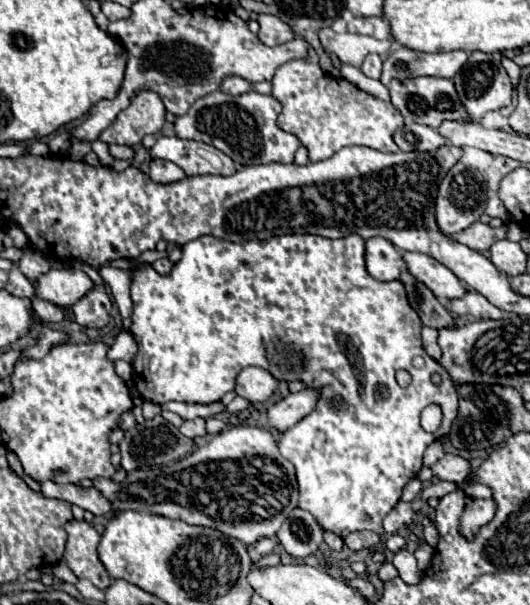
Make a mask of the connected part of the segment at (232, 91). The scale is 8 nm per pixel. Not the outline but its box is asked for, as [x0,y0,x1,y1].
[220,75,252,95]

